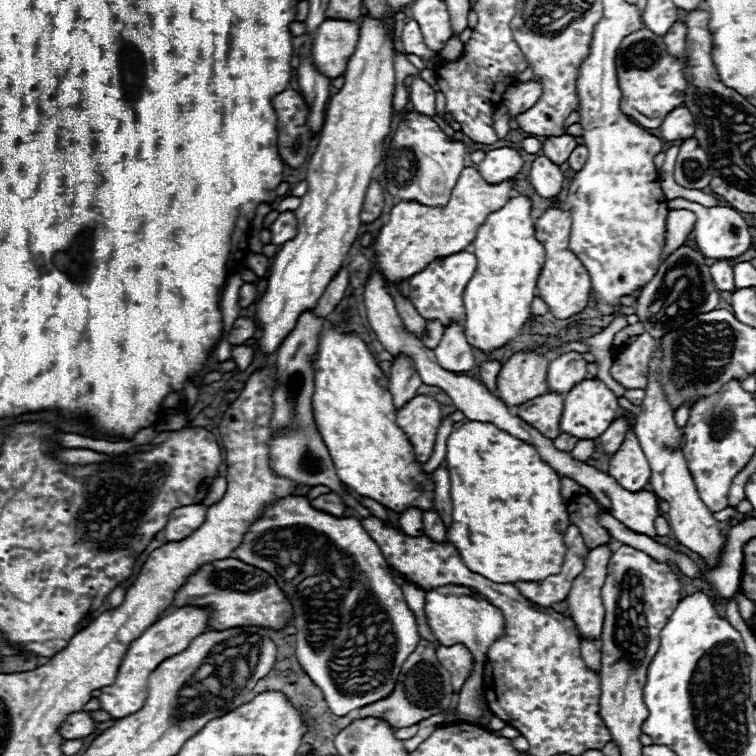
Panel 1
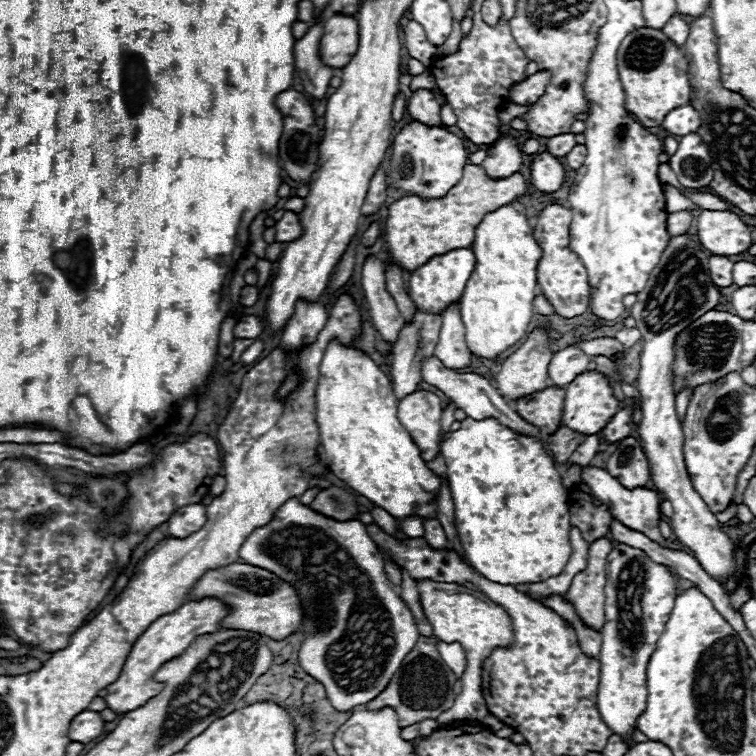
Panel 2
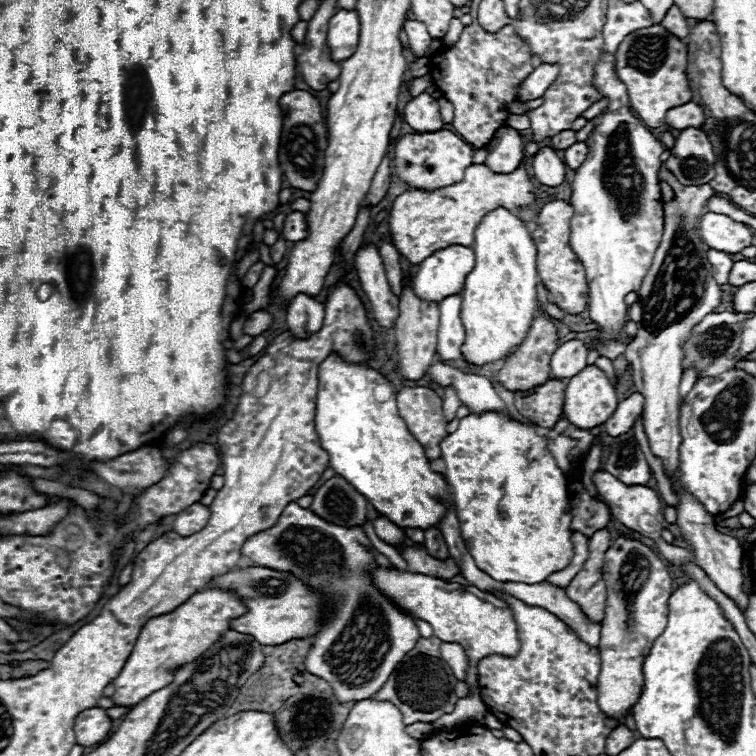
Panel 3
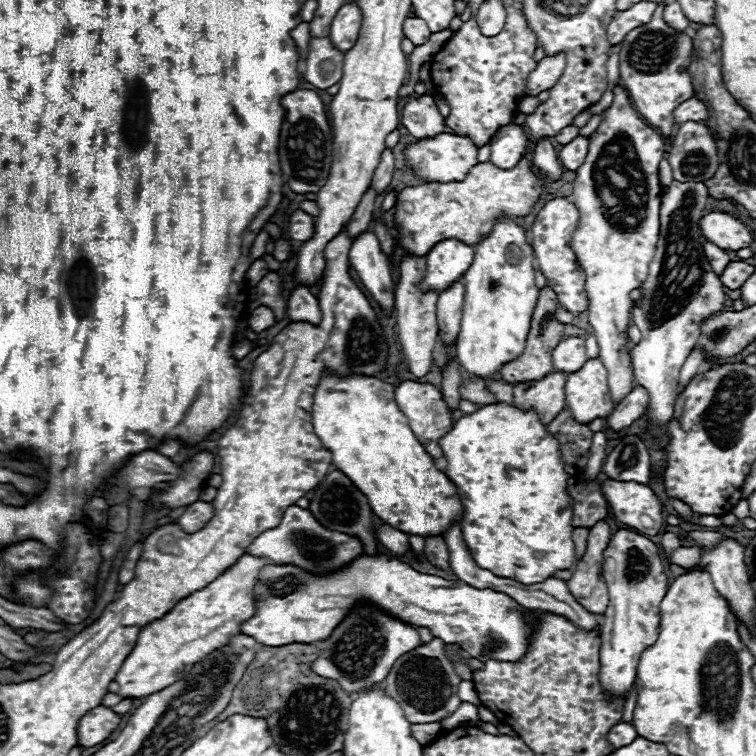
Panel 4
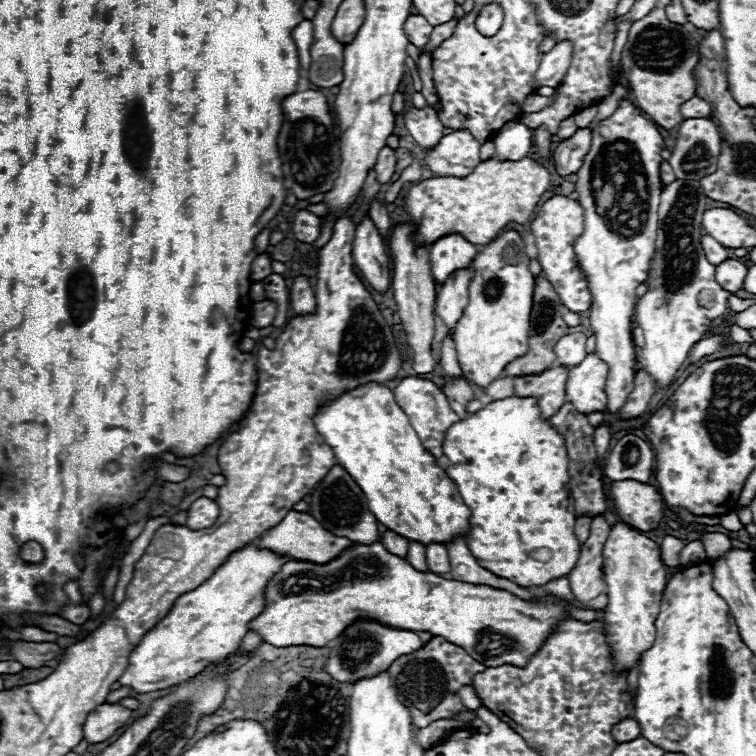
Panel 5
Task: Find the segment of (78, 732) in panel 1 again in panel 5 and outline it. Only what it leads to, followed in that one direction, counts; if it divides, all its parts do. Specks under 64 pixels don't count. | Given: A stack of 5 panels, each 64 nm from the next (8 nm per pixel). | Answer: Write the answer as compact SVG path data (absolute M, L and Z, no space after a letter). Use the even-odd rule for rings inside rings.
M100 704L92 710L84 724L84 738L90 744L98 744L114 736L128 720L132 718L132 710L122 704Z

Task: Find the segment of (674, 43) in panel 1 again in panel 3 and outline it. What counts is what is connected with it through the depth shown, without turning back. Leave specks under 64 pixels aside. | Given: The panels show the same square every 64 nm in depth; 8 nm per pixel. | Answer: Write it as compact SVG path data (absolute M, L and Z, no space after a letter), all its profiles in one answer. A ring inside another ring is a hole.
M674 4L668 12L666 12L666 16L662 18L662 26L664 28L668 28L674 36L678 36L678 38L686 38L688 36L688 30L690 30L690 26L688 26L688 22L686 22L686 16L678 10L678 6Z

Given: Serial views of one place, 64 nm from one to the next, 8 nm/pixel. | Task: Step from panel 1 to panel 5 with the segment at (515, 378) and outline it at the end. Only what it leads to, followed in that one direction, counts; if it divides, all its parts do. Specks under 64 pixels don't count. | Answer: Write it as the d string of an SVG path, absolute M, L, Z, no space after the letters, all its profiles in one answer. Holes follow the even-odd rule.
M546 276L534 278L534 300L532 300L532 314L530 314L530 350L526 356L512 360L504 368L504 376L524 376L524 374L540 374L542 370L550 368L556 360L554 344L568 332L568 324L562 320L566 308L562 306L556 288L546 280Z

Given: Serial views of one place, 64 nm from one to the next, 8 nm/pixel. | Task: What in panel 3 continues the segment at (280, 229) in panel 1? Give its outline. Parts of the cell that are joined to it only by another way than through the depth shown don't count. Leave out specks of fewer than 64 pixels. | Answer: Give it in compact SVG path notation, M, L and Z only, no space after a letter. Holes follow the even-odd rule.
M290 212L286 216L286 220L284 220L282 236L286 240L292 240L292 242L304 240L308 236L308 232L306 232L306 216L302 212Z

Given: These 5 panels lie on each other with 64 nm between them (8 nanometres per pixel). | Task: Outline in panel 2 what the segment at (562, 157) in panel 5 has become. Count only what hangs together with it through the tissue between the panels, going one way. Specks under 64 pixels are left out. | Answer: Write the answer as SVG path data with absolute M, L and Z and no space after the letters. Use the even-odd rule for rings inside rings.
M576 144L568 154L566 154L566 164L570 166L570 168L574 168L574 170L578 170L580 166L582 166L582 162L584 162L584 156L586 156L586 146L584 144Z

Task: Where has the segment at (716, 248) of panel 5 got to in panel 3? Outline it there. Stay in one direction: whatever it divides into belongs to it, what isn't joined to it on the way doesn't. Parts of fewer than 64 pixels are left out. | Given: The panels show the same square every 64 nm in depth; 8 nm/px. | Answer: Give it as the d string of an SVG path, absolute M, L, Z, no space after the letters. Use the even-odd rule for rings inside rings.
M714 248L708 250L708 262L712 264L712 272L714 272L714 278L718 284L726 284L728 282L728 272L732 268L732 260L726 252L718 252Z

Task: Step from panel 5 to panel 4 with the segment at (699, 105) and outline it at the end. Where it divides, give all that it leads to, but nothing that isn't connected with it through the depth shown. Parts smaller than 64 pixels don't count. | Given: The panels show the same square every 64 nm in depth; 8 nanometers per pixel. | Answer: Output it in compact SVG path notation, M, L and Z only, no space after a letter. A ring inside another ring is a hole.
M690 98L686 102L682 102L676 110L674 110L674 120L676 124L684 124L688 120L706 120L708 118L708 108L702 100L698 98Z

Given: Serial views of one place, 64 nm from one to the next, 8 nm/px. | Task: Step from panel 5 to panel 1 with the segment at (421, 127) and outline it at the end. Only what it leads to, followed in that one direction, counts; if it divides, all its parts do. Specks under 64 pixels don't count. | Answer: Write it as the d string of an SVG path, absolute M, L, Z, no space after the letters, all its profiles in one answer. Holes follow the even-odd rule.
M418 76L414 78L414 82L410 86L410 102L412 102L412 108L416 112L422 112L424 116L430 116L430 118L436 116L434 90L424 80L420 80Z

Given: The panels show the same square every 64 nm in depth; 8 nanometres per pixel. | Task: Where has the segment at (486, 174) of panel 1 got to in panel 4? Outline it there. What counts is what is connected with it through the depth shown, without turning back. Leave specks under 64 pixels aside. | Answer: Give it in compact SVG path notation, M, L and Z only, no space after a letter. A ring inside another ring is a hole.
M506 124L498 128L498 132L490 140L492 154L490 162L498 168L512 168L518 164L518 160L524 156L528 148L528 134L524 126Z

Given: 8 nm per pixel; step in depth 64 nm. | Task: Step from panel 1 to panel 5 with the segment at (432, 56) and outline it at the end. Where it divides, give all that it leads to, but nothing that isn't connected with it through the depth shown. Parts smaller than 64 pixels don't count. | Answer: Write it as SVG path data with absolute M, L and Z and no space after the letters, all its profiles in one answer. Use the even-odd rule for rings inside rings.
M412 14L406 24L404 24L404 32L410 40L410 44L414 44L416 48L422 48L428 44L430 40L430 32L432 32L432 26L428 24L428 20L420 14Z

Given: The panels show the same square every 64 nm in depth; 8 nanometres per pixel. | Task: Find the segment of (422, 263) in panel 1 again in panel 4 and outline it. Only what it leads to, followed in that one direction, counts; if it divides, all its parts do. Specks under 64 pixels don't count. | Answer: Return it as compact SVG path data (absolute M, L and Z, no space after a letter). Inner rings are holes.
M522 158L514 168L508 168L508 170L502 170L502 168L494 166L492 162L480 162L468 172L468 176L462 182L426 182L420 186L404 188L396 200L396 222L400 228L398 244L420 256L428 254L434 244L438 244L440 240L446 240L446 238L458 238L464 244L478 244L482 238L486 238L486 234L492 232L494 222L498 218L528 216L532 206L538 202L538 198L544 190L544 184L546 184L544 178L532 170L532 166L526 158Z

